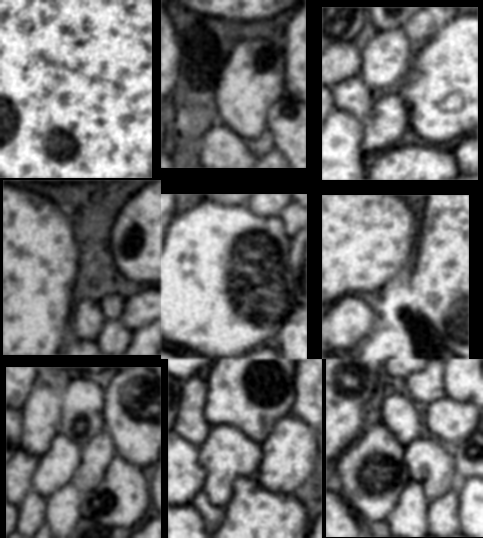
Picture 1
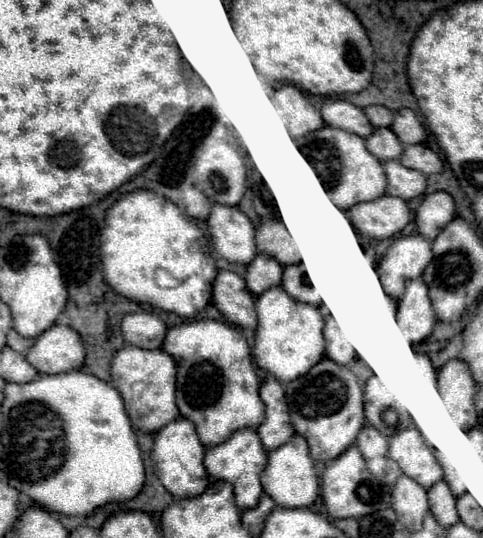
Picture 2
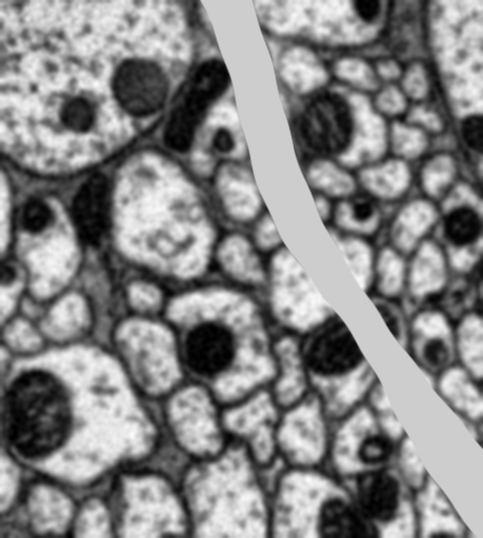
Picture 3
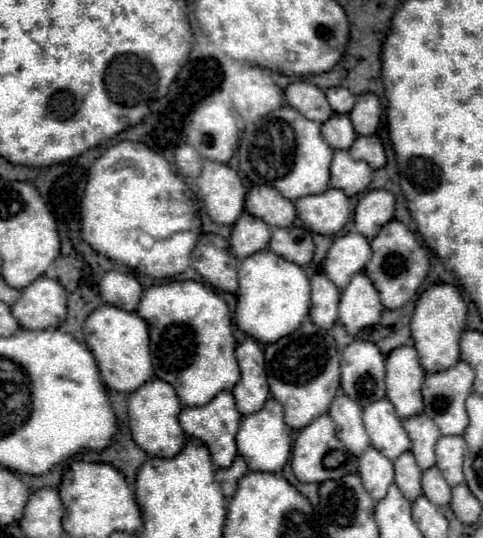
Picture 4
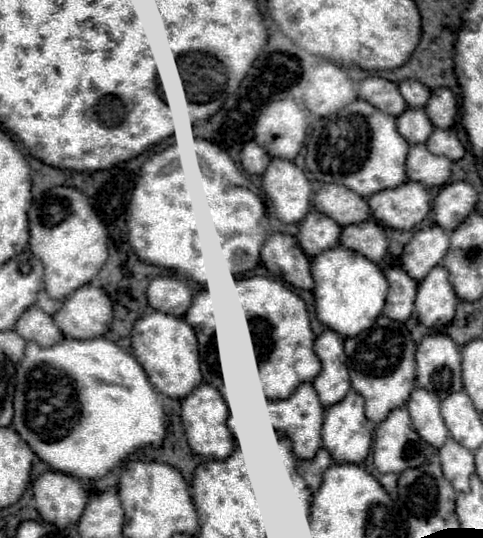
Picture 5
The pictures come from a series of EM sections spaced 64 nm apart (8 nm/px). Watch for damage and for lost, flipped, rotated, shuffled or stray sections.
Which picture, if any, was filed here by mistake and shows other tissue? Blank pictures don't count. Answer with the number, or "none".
none

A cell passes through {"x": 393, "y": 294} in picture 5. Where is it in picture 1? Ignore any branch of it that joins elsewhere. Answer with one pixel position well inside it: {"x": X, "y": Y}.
{"x": 442, "y": 515}

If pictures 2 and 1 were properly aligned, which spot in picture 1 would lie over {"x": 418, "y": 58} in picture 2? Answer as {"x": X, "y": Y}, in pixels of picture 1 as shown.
{"x": 67, "y": 241}

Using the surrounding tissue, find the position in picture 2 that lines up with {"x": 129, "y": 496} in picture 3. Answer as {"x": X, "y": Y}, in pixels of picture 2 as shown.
{"x": 114, "y": 530}

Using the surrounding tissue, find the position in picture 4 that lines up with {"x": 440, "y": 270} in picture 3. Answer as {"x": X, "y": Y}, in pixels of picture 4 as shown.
{"x": 374, "y": 306}

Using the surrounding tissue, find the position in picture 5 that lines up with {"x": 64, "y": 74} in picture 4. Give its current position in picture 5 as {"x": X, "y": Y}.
{"x": 112, "y": 81}

